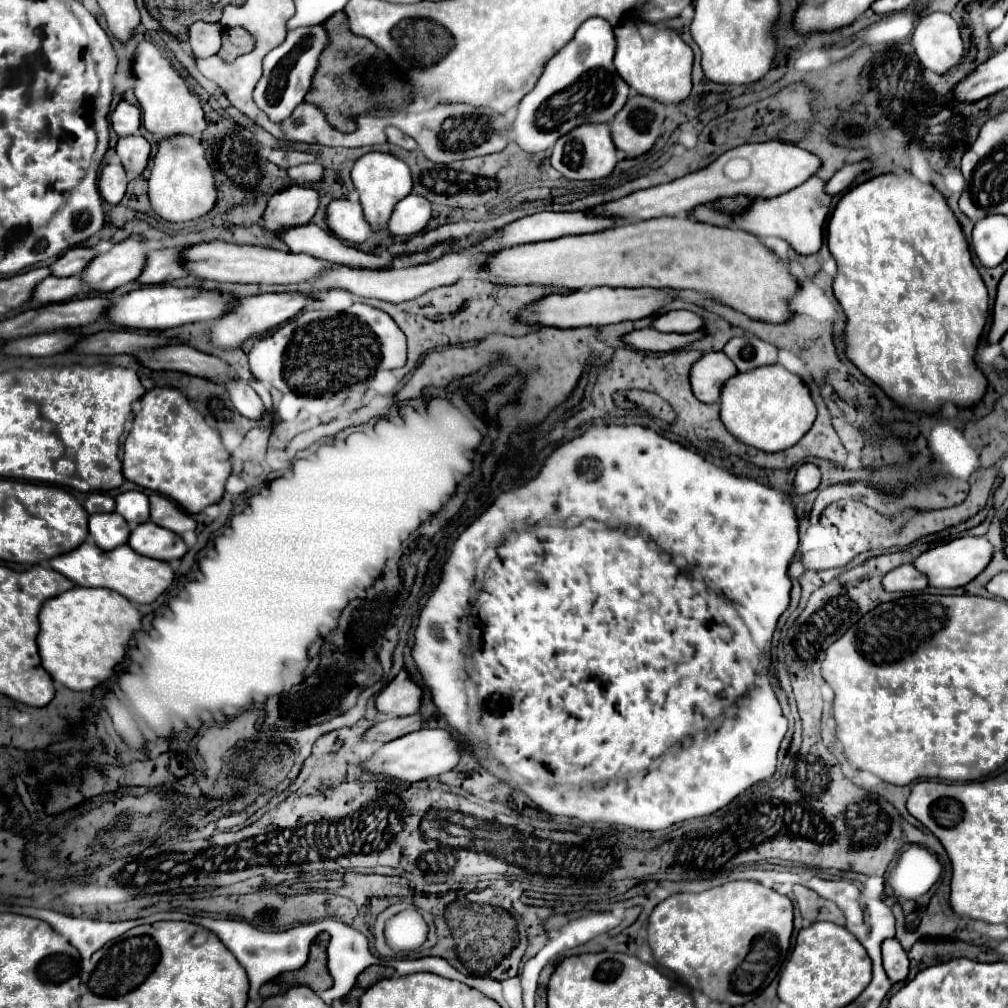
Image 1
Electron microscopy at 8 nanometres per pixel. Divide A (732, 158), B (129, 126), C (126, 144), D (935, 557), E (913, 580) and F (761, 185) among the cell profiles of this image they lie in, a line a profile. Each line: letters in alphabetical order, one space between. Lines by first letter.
A F
B
C
D
E

